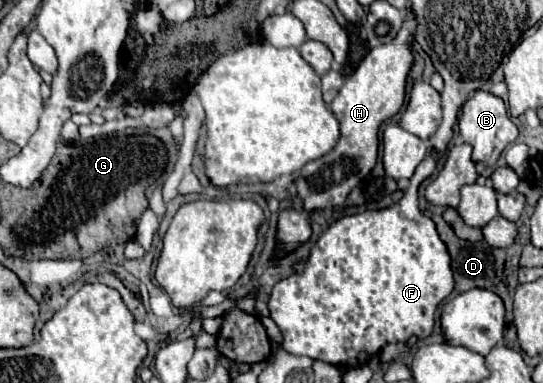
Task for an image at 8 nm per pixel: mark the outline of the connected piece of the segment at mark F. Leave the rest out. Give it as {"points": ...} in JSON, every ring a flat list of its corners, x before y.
{"points":[[435,149,415,169,403,199,381,211,365,211,343,217,333,223,311,249,303,275,291,275,279,281,269,299,271,319,283,333,283,349,293,355,307,355,331,365,359,367,371,355,377,355,387,343,405,343,409,337,425,339,433,331,437,305,453,291,453,275,445,243,439,239,435,223,419,211,417,189,437,163]]}

